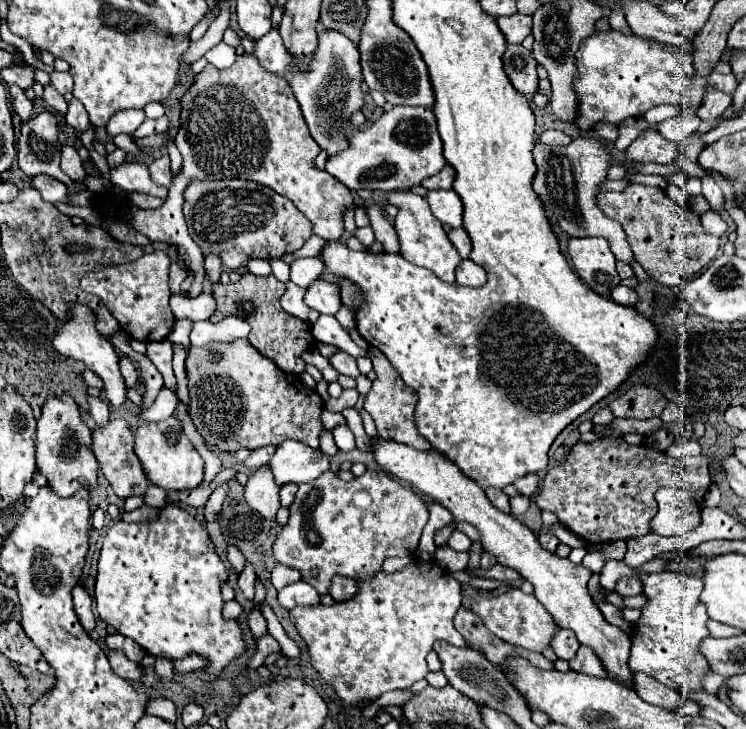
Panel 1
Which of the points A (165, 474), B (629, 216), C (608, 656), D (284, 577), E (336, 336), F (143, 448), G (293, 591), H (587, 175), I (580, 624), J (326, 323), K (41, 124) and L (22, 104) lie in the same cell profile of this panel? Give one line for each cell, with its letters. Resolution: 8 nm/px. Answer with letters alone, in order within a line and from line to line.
A F
B
C I
D
E J
G
H
K
L

